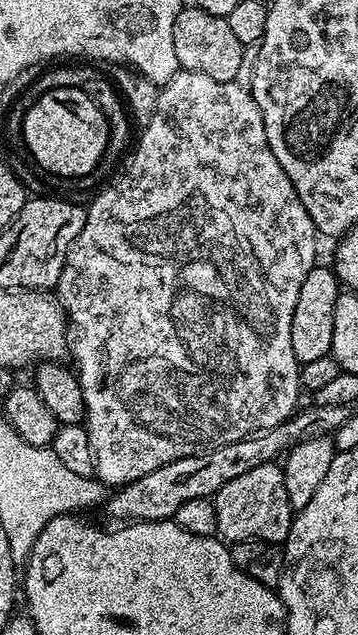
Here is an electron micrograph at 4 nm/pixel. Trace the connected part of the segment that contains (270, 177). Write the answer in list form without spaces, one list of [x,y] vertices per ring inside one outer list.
[[[180,70],[173,76],[173,80],[169,80],[166,86],[160,89],[157,112],[153,112],[153,120],[149,120],[149,124],[142,127],[141,133],[143,135],[140,136],[139,143],[137,143],[138,138],[134,143],[133,149],[122,167],[122,170],[124,169],[123,175],[121,175],[121,170],[118,177],[104,186],[86,207],[85,228],[81,228],[77,240],[73,240],[71,251],[67,253],[67,266],[59,277],[57,297],[59,303],[63,306],[69,323],[69,358],[70,361],[73,360],[79,365],[77,377],[81,384],[81,396],[85,400],[85,412],[87,413],[85,425],[87,427],[87,439],[93,448],[94,477],[112,488],[124,486],[127,482],[132,482],[149,472],[153,472],[153,468],[161,468],[173,460],[181,460],[185,456],[193,456],[194,454],[203,454],[206,450],[216,450],[221,444],[233,444],[233,440],[241,440],[251,434],[265,432],[269,428],[286,421],[297,410],[295,405],[299,402],[299,394],[301,395],[299,385],[301,363],[293,356],[291,325],[293,324],[293,308],[297,308],[297,292],[301,288],[301,280],[305,280],[305,276],[309,276],[309,272],[317,264],[317,258],[315,258],[317,231],[313,220],[309,220],[309,212],[305,212],[305,204],[301,204],[301,200],[297,196],[297,188],[293,188],[289,176],[285,176],[285,168],[281,168],[281,164],[277,164],[277,156],[273,156],[273,148],[269,148],[269,140],[265,136],[265,124],[261,120],[261,112],[257,108],[257,104],[251,98],[250,89],[243,87],[242,90],[239,85],[238,81],[222,82],[221,80],[213,80],[213,76],[201,76],[197,72]]]

